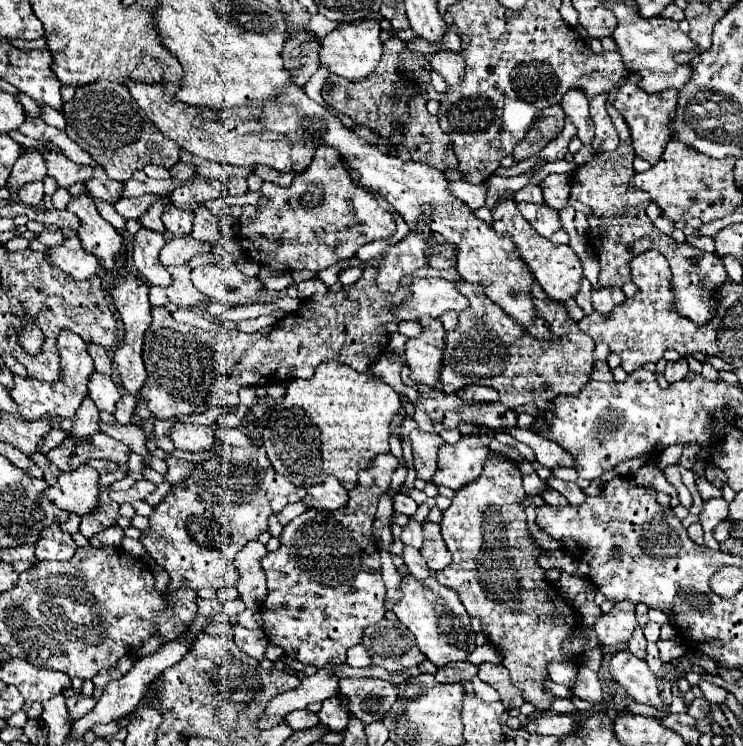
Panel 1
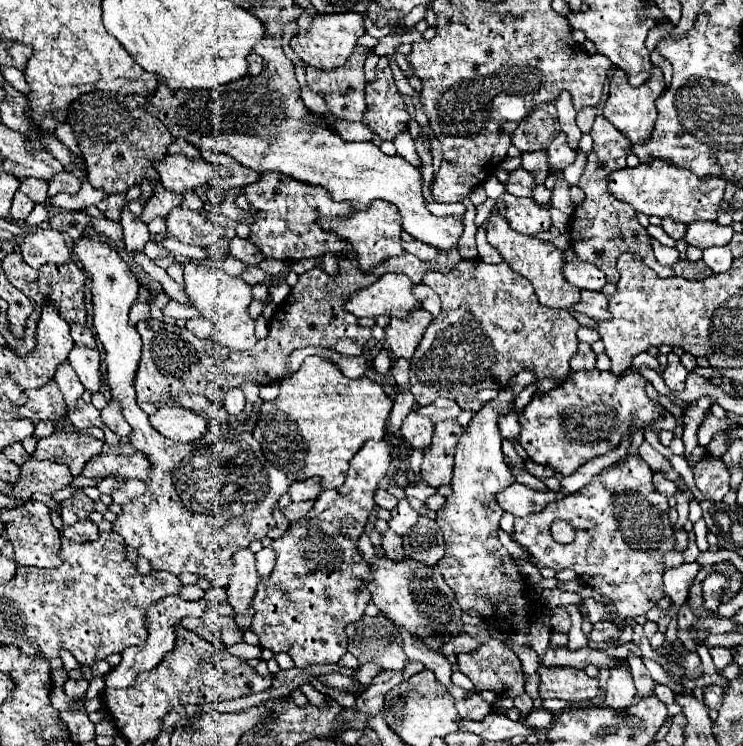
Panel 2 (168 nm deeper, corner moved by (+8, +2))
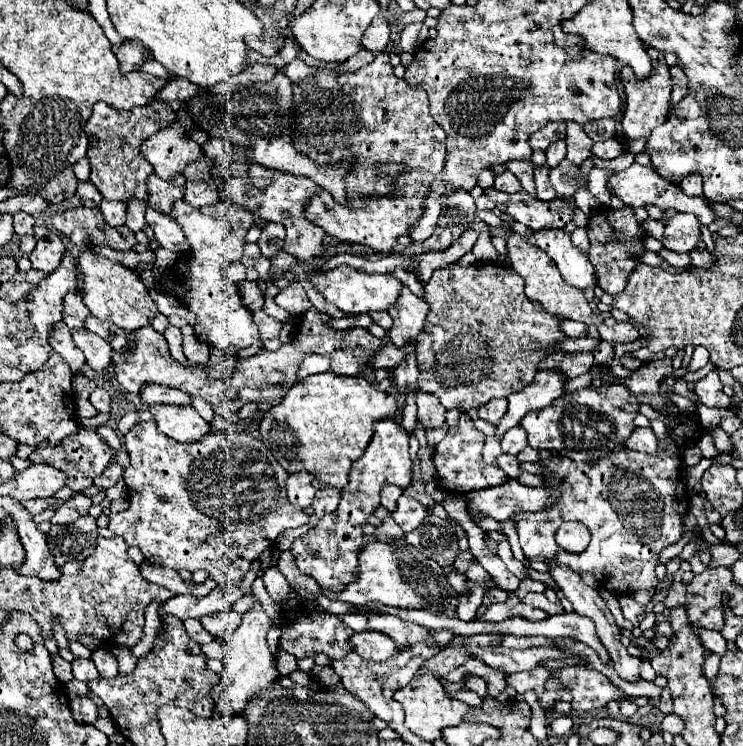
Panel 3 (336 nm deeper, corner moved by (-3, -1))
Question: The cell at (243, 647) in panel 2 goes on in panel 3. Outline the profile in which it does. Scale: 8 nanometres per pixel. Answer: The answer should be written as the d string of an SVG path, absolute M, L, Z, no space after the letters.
M219 639L211 641L209 645L203 645L203 653L209 657L209 659L221 659L223 657L223 643Z

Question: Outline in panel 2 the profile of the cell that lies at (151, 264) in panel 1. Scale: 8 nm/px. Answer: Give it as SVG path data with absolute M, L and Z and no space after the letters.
M126 194L126 200L124 200L124 210L122 210L122 216L120 216L120 224L124 228L124 244L126 244L126 252L132 254L134 250L144 250L146 242L150 242L150 232L148 232L148 226L136 216L130 212L128 204L134 200L132 194Z

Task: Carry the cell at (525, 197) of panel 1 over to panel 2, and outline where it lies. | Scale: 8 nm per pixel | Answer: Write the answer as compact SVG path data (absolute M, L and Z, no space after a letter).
M488 176L488 180L486 180L482 186L484 186L484 190L486 190L486 196L488 196L488 198L498 200L500 196L504 196L504 184L502 184L502 182L498 182L498 178L496 178L496 176Z

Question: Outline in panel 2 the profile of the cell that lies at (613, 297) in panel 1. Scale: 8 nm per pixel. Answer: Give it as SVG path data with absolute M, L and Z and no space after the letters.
M580 258L574 260L564 260L562 266L564 278L574 284L576 288L586 288L586 290L600 290L606 284L606 276L600 268L596 268L590 262L584 262Z

